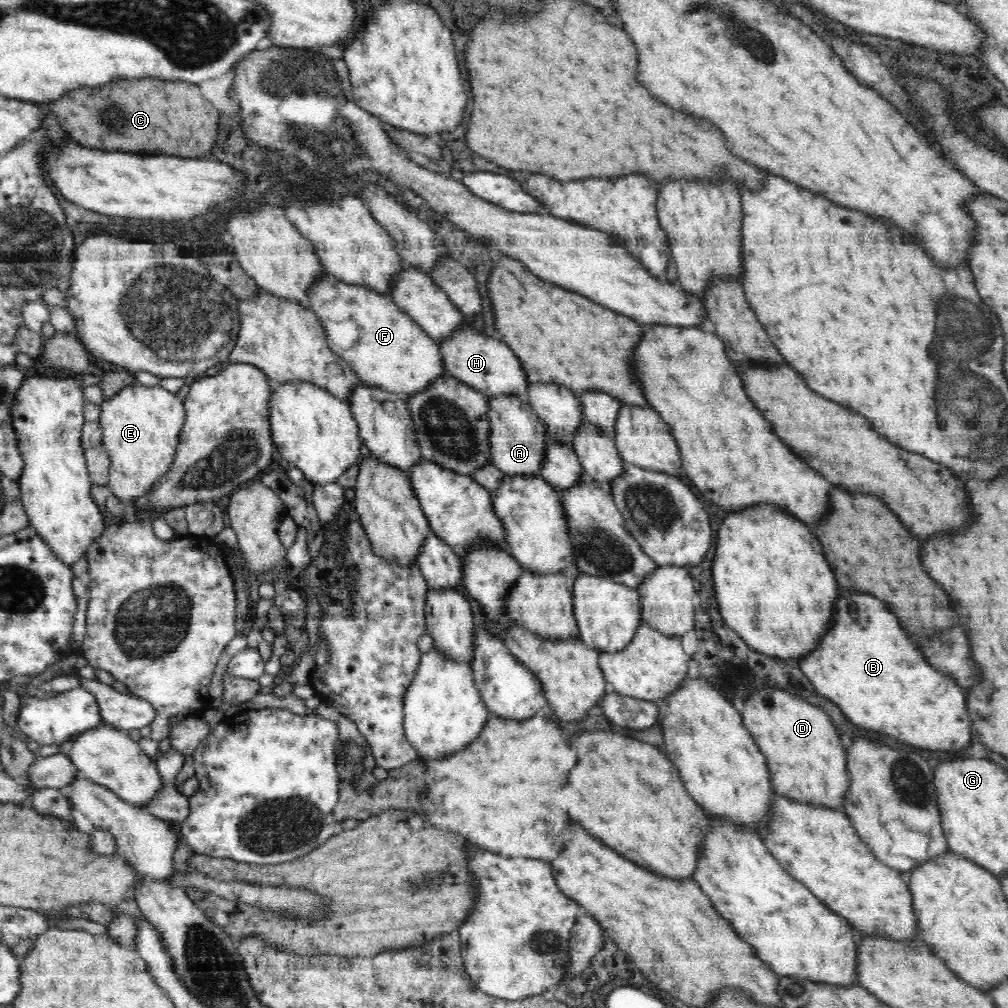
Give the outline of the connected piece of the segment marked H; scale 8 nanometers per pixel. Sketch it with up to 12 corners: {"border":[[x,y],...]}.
{"border":[[472,321],[439,346],[446,374],[487,397],[527,397],[508,344]]}

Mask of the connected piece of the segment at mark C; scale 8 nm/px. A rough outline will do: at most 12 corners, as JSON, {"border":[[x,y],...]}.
{"border":[[158,77],[47,102],[104,151],[210,157],[220,113]]}

